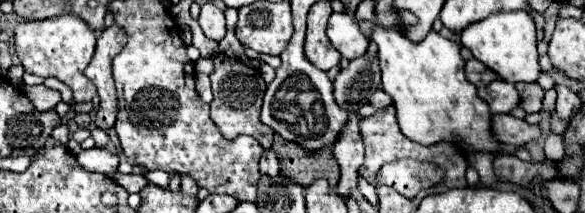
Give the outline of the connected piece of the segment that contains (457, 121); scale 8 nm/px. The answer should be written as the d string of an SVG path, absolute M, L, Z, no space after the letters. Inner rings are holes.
M375 25L373 41L379 47L383 91L393 99L399 127L407 139L421 143L425 147L437 145L439 141L447 141L447 143L461 143L467 147L467 151L477 151L477 153L499 153L501 151L499 141L491 133L489 105L485 105L485 101L479 99L475 85L471 85L465 79L465 73L463 73L465 61L461 59L459 45L455 41L449 41L441 37L439 33L431 31L421 43L411 43L401 33L401 29L385 29L381 25Z

